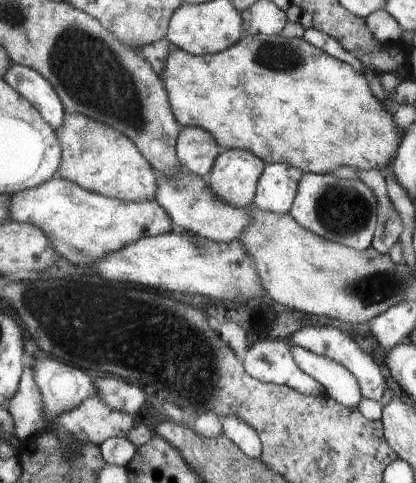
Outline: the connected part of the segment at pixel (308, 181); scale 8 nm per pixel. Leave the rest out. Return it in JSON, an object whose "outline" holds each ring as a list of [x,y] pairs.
{"outline":[[[305,173],[289,212],[304,229],[356,250],[366,250],[371,246],[378,225],[378,200],[372,188],[362,181],[332,174]]]}

